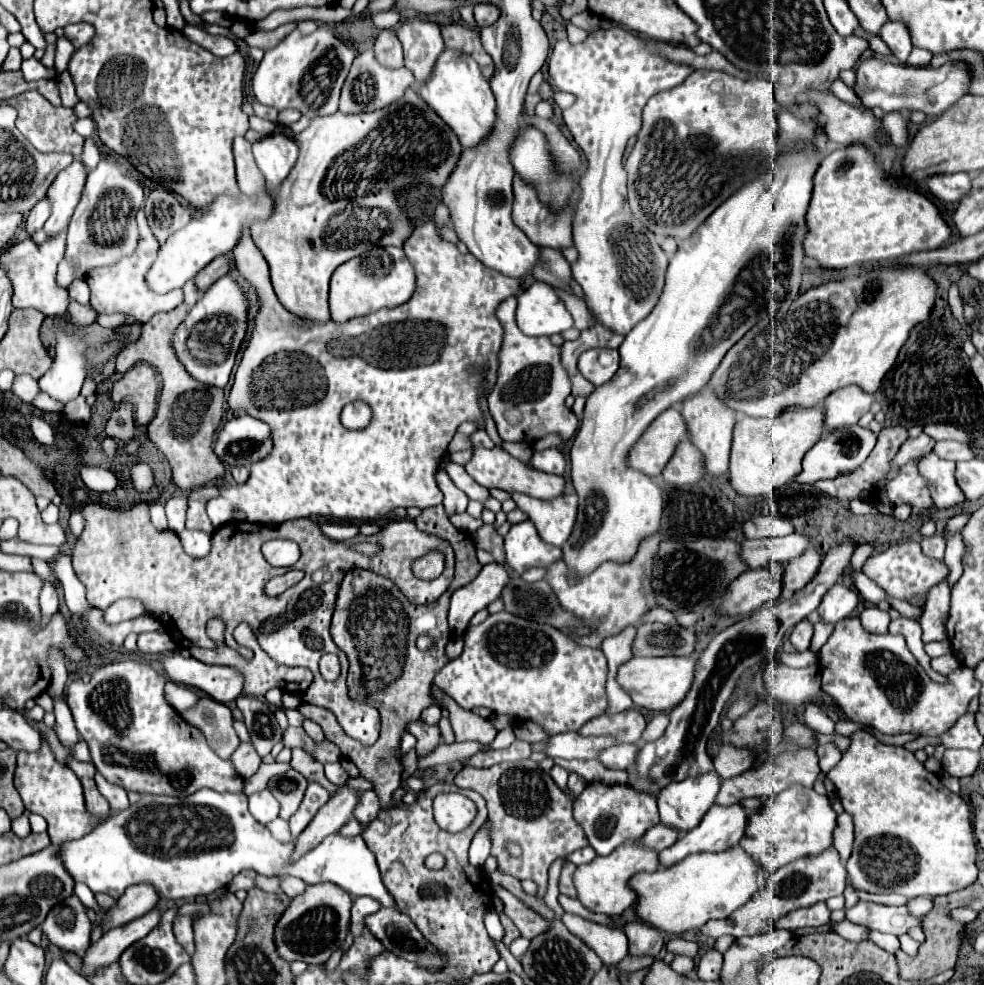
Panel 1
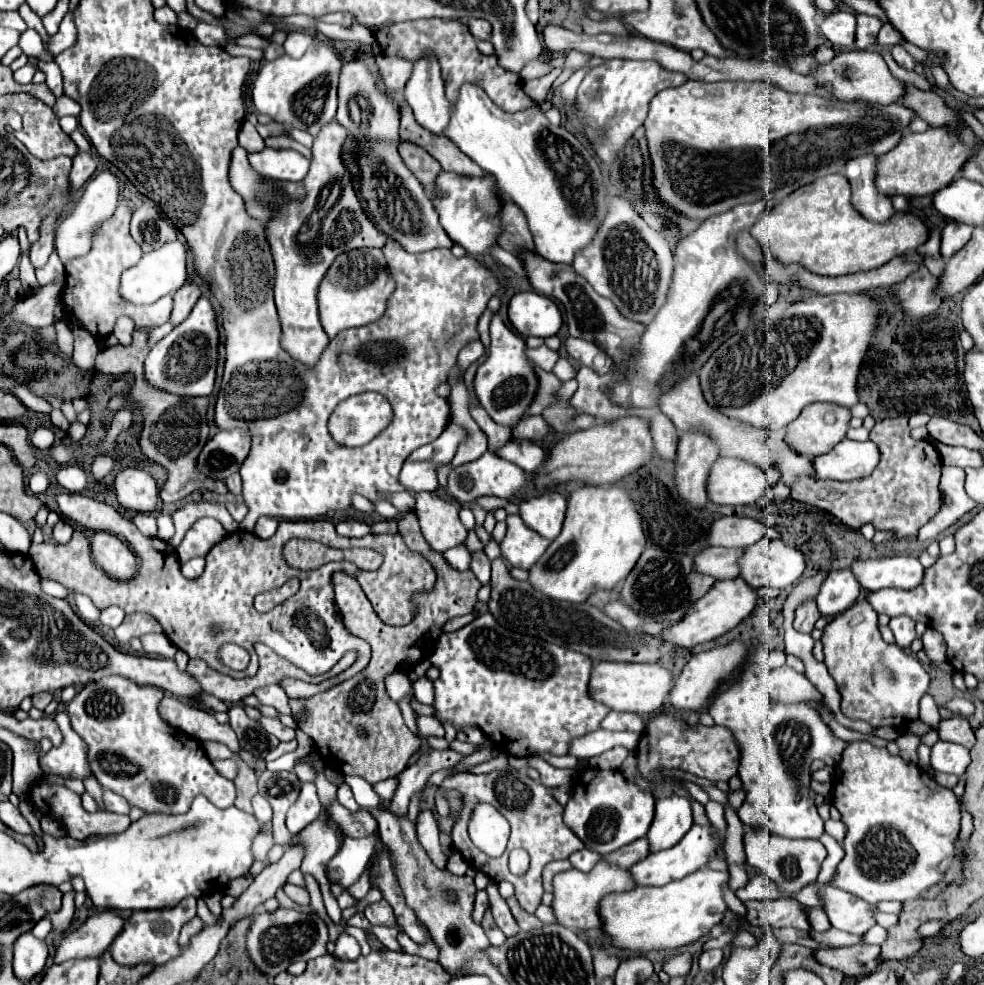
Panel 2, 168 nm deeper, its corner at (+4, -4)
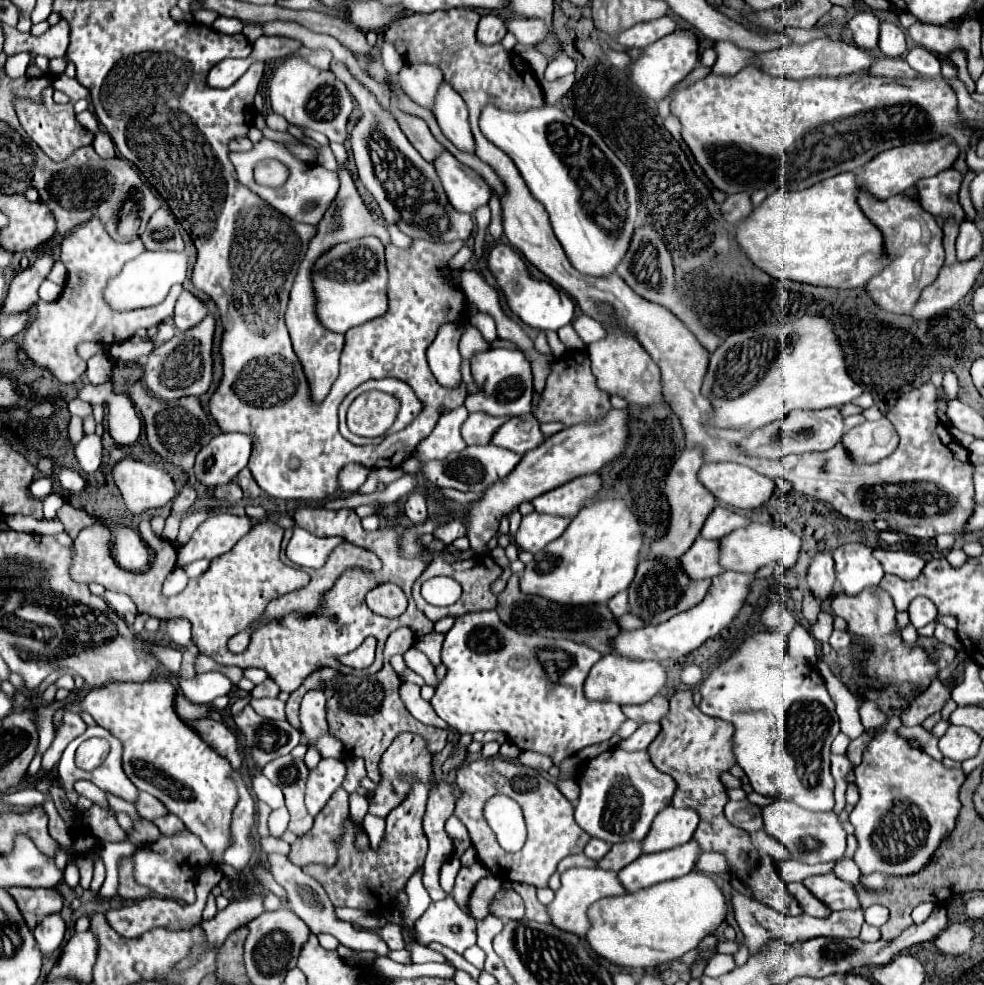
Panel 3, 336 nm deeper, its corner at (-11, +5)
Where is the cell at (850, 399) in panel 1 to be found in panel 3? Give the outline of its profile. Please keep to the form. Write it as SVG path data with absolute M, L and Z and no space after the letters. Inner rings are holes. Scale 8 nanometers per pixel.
M823 408L823 410L793 410L787 418L781 420L779 434L775 442L763 444L763 428L749 434L747 442L743 442L745 454L761 456L761 458L783 458L787 454L805 454L805 452L825 452L841 442L845 434L843 414L839 408ZM769 448L769 450L763 450Z

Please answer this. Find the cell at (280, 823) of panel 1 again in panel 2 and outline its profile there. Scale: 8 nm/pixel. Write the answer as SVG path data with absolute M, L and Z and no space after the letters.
M260 833L260 835L254 839L254 843L252 843L252 851L254 851L254 855L256 855L258 859L262 859L262 857L268 855L268 851L272 849L272 845L274 845L272 835Z

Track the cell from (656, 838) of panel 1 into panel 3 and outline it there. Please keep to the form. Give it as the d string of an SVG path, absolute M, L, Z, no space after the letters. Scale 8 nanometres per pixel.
M637 840L619 842L619 844L613 844L613 850L603 860L599 860L597 866L605 868L605 870L619 872L621 868L625 868L627 864L631 864L633 860L637 860L641 854L643 854L641 842L637 842Z

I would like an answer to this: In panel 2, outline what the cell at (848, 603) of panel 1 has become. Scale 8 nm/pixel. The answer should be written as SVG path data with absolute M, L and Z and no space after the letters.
M838 569L830 571L828 577L822 581L820 593L816 595L816 603L824 617L834 617L852 607L858 595L860 583L854 577L854 573L850 569Z

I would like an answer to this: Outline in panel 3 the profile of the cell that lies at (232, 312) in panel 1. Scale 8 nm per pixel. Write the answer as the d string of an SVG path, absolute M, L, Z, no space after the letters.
M207 314L197 326L175 334L169 342L157 346L145 364L145 384L147 388L163 398L173 400L181 396L203 396L213 382L213 336L215 336L215 316Z

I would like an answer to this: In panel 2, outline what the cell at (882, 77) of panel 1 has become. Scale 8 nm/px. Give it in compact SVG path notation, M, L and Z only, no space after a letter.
M860 49L842 51L830 63L820 63L810 75L838 101L862 99L872 105L890 105L890 103L900 103L900 97L904 93L904 83L892 77L882 55L876 51L860 51Z

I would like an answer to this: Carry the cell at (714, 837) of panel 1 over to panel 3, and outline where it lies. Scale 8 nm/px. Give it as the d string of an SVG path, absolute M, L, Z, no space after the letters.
M689 840L687 844L681 844L671 850L641 854L635 862L631 862L619 872L619 880L623 880L627 892L635 892L657 882L673 880L689 874L695 868L699 854L701 848L695 840Z

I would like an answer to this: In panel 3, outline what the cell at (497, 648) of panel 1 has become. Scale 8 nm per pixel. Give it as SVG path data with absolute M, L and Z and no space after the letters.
M479 612L459 616L455 626L445 634L441 660L447 666L447 676L435 688L431 706L459 734L475 734L479 730L505 732L509 742L519 750L533 750L553 758L559 764L563 758L573 756L585 746L599 744L615 734L617 726L625 720L621 706L615 702L595 702L583 694L585 678L601 654L589 646L563 638L547 638L539 634L523 634L503 626L499 614Z

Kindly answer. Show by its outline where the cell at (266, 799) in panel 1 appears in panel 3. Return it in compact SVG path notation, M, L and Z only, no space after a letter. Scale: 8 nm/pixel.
M263 774L253 776L251 786L253 786L253 792L257 794L257 798L267 802L271 808L281 808L283 806L283 792L269 778L263 778Z

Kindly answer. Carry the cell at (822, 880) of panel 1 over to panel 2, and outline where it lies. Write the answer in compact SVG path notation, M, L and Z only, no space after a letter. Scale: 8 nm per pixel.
M764 827L744 833L744 849L748 865L766 873L766 877L786 893L796 893L816 881L820 865L826 859L826 847L818 839L780 839L778 835L768 835Z

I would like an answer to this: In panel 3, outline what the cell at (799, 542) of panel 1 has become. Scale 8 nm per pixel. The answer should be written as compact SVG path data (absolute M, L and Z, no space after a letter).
M699 536L693 542L693 546L681 556L681 562L683 570L687 570L691 578L715 578L725 570L719 558L721 558L721 542L705 540Z

